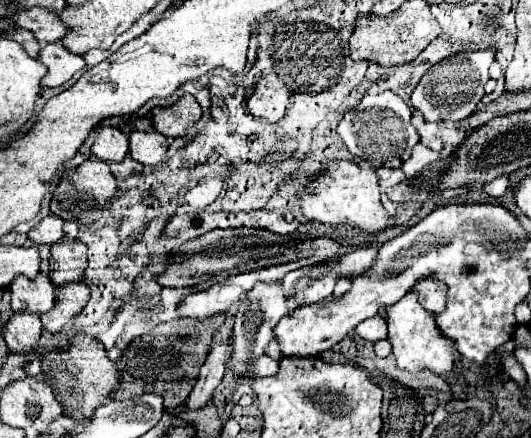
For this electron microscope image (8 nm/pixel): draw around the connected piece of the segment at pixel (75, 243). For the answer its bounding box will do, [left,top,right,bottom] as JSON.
[49,238,87,286]

